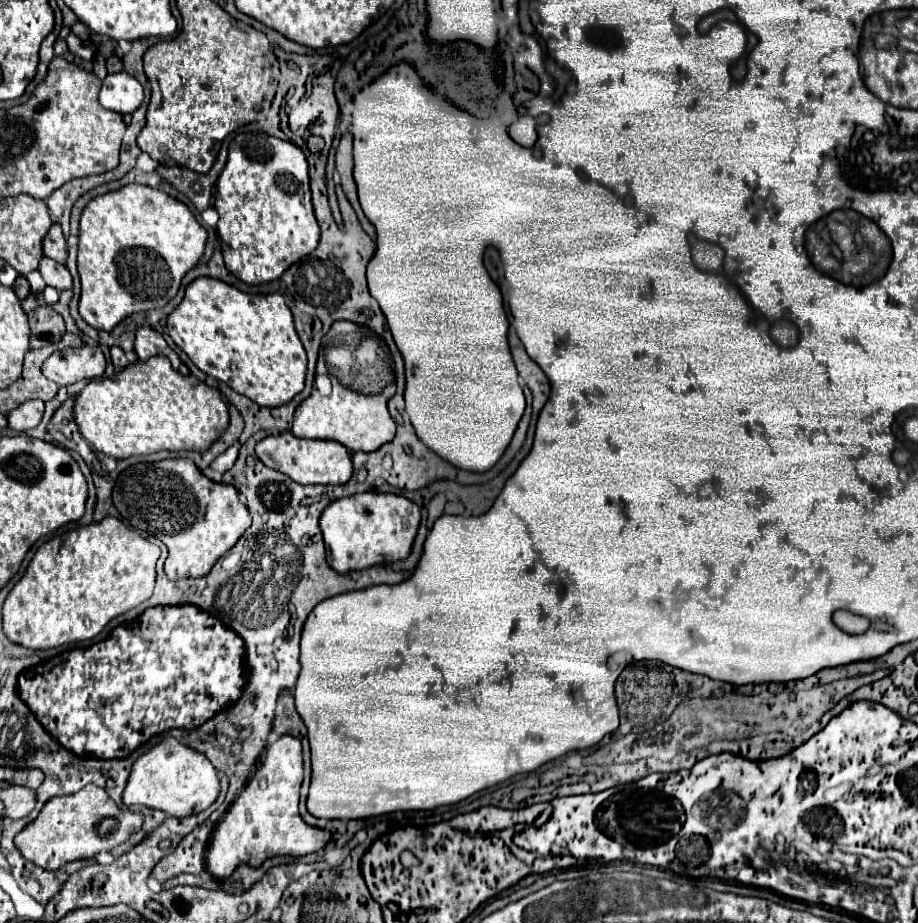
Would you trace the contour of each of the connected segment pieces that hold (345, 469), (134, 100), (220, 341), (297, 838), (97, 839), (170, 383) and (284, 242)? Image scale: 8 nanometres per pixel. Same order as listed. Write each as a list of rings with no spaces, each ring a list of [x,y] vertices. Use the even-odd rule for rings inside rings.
[[[290,431],[280,433],[280,435],[270,435],[262,439],[256,445],[256,455],[258,459],[284,475],[290,475],[296,483],[310,485],[310,483],[320,483],[320,485],[342,485],[348,483],[352,477],[352,461],[350,461],[350,451],[344,445],[338,445],[336,441],[326,441],[326,439],[298,439]]]
[[[126,71],[108,73],[100,91],[102,107],[122,115],[136,111],[142,103],[142,97],[144,97],[142,85]]]
[[[198,277],[186,287],[182,303],[168,315],[168,335],[200,371],[218,381],[224,381],[236,393],[250,397],[262,407],[280,407],[304,389],[306,351],[294,331],[292,313],[280,293],[242,293],[240,289],[224,281]],[[230,363],[236,365],[236,371],[230,371]]]
[[[282,735],[278,741],[268,743],[262,759],[260,769],[254,771],[248,785],[242,789],[242,793],[236,797],[236,801],[230,805],[226,815],[216,823],[214,835],[208,847],[206,855],[206,867],[216,879],[226,879],[232,875],[232,871],[240,863],[248,863],[252,867],[260,867],[260,863],[274,855],[308,855],[314,851],[322,851],[326,843],[330,841],[330,831],[310,827],[298,811],[298,797],[300,797],[300,785],[302,785],[302,745],[300,739],[294,735]]]
[[[86,785],[74,795],[50,799],[38,813],[38,817],[28,823],[16,837],[14,845],[22,857],[46,871],[56,871],[60,865],[74,859],[90,859],[100,851],[110,851],[118,843],[126,841],[132,833],[142,827],[142,813],[120,809],[112,803],[106,791],[98,785]]]
[[[162,355],[150,357],[148,361],[136,361],[124,367],[114,379],[106,377],[102,381],[92,379],[76,397],[74,421],[82,437],[98,451],[114,459],[126,459],[132,455],[148,455],[162,449],[168,451],[206,451],[212,441],[216,441],[228,427],[228,405],[222,401],[218,389],[208,387],[194,375],[180,375],[172,369],[170,361]]]
[[[238,133],[228,145],[228,161],[216,183],[214,207],[220,215],[218,235],[226,269],[248,285],[260,285],[278,279],[292,263],[316,249],[320,229],[310,203],[308,163],[304,151],[294,143],[270,137],[266,133]]]

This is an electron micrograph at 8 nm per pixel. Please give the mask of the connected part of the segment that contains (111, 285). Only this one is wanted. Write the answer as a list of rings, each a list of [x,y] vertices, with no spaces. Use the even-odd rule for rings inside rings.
[[[124,185],[118,191],[94,197],[82,211],[78,235],[78,273],[82,293],[78,301],[80,317],[94,329],[112,331],[124,317],[154,307],[164,307],[180,289],[180,281],[204,253],[206,229],[196,221],[192,211],[158,189],[146,185]]]

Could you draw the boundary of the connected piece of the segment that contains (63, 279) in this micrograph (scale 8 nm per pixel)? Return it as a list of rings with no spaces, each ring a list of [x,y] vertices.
[[[42,257],[42,263],[38,265],[38,271],[40,271],[42,279],[50,287],[56,287],[58,291],[64,291],[64,289],[72,287],[72,277],[70,277],[68,269],[62,263],[54,263],[50,257]]]

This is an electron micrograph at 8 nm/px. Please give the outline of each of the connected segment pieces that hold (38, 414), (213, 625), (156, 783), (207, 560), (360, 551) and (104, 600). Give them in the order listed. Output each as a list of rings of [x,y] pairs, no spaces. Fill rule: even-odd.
[[[30,399],[22,405],[18,405],[14,411],[10,411],[8,417],[8,425],[14,429],[14,431],[26,431],[30,427],[36,427],[40,423],[44,415],[44,401],[40,399]]]
[[[194,605],[152,607],[138,621],[120,625],[104,641],[82,651],[74,649],[50,661],[38,663],[30,673],[18,679],[18,695],[42,723],[42,727],[74,755],[96,759],[120,759],[130,755],[138,745],[168,729],[192,729],[202,725],[218,711],[232,705],[246,683],[242,639],[228,631],[216,617]],[[82,655],[84,661],[74,661]]]
[[[164,739],[134,761],[122,801],[124,805],[146,805],[172,817],[188,817],[208,809],[216,801],[218,793],[218,771],[206,759],[206,755],[186,747],[178,739]]]
[[[186,457],[128,467],[120,473],[112,499],[114,507],[132,527],[144,529],[168,547],[168,559],[164,565],[168,579],[204,577],[216,559],[240,539],[252,521],[236,487],[208,479],[194,461]]]
[[[364,491],[346,499],[336,499],[334,503],[328,503],[320,519],[328,563],[338,573],[406,559],[418,525],[420,509],[414,501],[404,495],[378,491]]]
[[[104,517],[102,521],[80,527],[62,539],[54,537],[38,547],[24,577],[8,593],[2,609],[4,633],[10,641],[20,643],[28,649],[50,649],[64,643],[92,639],[104,629],[110,619],[126,613],[128,609],[134,609],[152,595],[158,557],[158,545],[140,537],[116,517]]]

